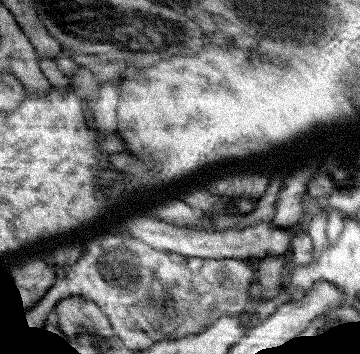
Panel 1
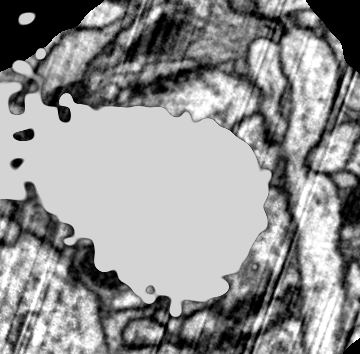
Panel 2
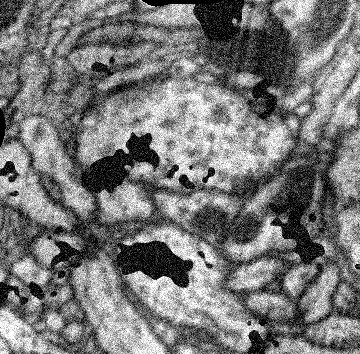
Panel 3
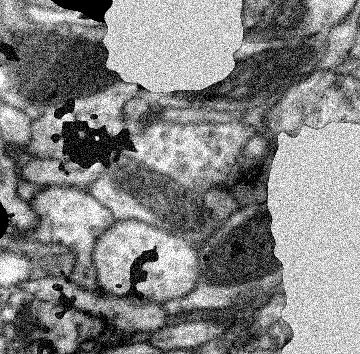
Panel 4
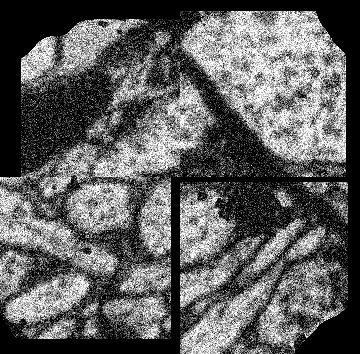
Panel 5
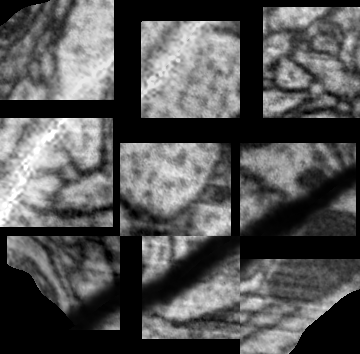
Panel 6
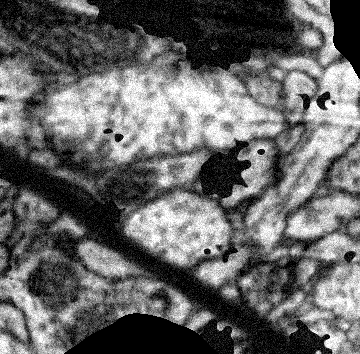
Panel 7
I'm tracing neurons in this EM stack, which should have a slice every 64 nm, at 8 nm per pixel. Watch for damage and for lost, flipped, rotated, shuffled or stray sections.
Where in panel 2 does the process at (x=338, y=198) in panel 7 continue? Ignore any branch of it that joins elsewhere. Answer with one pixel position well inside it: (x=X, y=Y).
(x=331, y=155)

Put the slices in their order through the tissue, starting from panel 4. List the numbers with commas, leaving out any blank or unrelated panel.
4, 5, 7, 1, 2, 3, 6

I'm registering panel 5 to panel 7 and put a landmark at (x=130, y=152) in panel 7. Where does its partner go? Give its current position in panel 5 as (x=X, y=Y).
(x=181, y=146)

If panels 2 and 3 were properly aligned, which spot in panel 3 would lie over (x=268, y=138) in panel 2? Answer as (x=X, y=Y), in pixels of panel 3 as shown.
(x=85, y=200)

